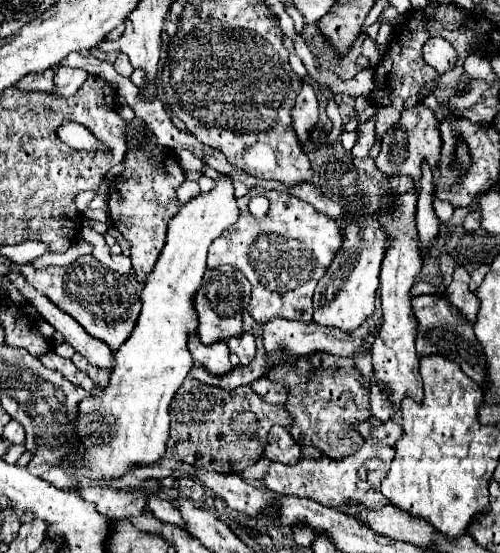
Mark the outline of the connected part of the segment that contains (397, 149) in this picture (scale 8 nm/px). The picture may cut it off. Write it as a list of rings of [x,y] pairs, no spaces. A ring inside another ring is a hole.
[[[414,105],[412,109],[402,111],[402,117],[396,123],[396,127],[390,127],[382,135],[382,151],[376,157],[376,165],[382,173],[406,173],[418,181],[422,159],[428,159],[430,165],[438,165],[440,147],[442,147],[442,139],[440,139],[438,119],[428,107]]]

